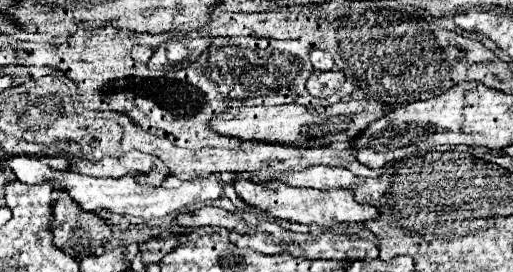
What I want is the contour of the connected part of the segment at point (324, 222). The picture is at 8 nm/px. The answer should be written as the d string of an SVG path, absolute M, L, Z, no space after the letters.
M236 180L234 190L238 196L248 202L254 208L260 208L268 212L270 216L300 222L300 224L318 224L322 230L332 228L336 222L368 222L380 216L380 212L370 204L358 204L354 200L354 194L348 188L336 188L336 190L316 190L316 188L294 188L280 182L266 182L266 184L254 184L250 180Z

